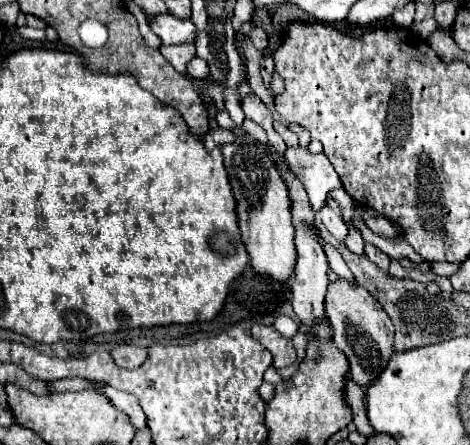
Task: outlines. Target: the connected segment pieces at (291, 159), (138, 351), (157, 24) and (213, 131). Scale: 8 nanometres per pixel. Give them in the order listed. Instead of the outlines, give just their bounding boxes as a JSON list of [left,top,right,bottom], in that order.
[[284,148,342,210],[110,344,148,370],[148,14,196,44],[204,126,234,150]]

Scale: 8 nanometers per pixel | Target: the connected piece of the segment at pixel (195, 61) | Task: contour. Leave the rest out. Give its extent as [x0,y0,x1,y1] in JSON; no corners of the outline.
[186,58,208,78]

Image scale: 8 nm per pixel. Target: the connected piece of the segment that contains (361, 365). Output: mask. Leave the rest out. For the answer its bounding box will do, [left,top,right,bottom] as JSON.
[326,280,394,388]

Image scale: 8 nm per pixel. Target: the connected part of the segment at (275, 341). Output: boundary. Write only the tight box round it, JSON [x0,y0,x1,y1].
[250,324,296,368]

